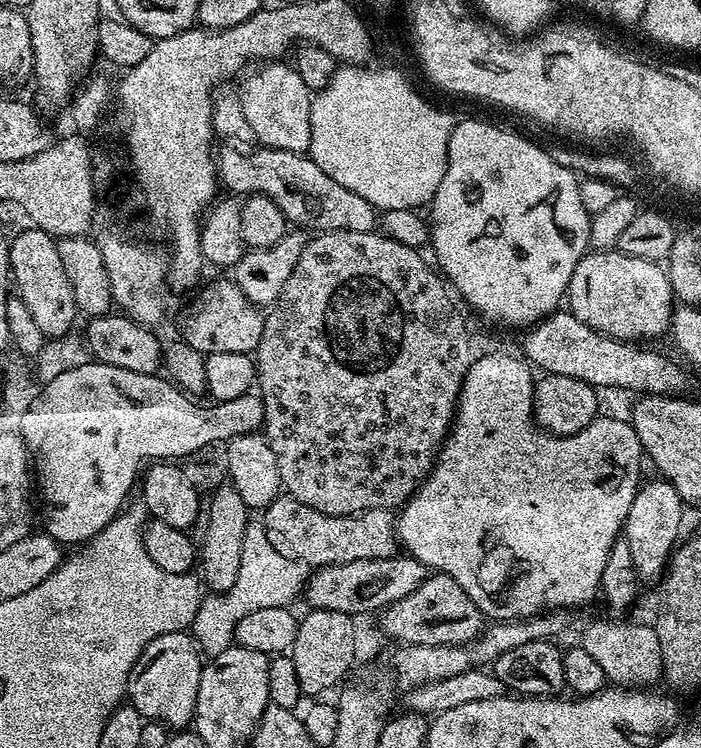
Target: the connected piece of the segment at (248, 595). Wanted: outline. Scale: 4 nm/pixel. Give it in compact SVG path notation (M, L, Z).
M252 522L245 530L235 585L227 592L207 593L199 604L198 612L204 612L204 608L252 608L255 612L289 607L292 600L296 596L298 598L307 587L309 575L309 565L279 554L278 550L271 546L263 523Z

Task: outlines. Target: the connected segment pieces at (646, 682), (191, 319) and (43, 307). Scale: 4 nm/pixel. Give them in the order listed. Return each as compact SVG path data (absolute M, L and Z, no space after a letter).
M607 618L596 620L584 628L578 640L579 647L586 650L598 661L598 666L608 675L609 681L616 686L647 689L661 683L664 663L662 662L662 646L658 642L658 634L651 623L631 624L628 618Z
M224 278L195 293L196 298L182 314L181 339L204 355L210 353L253 353L261 342L264 316L249 302L231 279Z
M28 226L25 232L20 232L17 236L15 233L10 240L11 279L14 281L15 291L20 300L26 302L26 306L34 318L34 323L38 325L38 330L42 330L45 338L69 335L73 331L72 323L78 320L74 290L70 286L70 278L66 278L66 270L62 266L62 258L58 256L56 241L57 237L46 234L42 229L35 226Z

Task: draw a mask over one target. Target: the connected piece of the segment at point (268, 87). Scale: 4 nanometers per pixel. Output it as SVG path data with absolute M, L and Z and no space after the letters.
M276 62L273 63L271 66L261 67L259 70L256 70L261 70L261 72L254 73L253 76L245 82L244 89L239 89L238 95L240 101L242 102L242 114L246 114L246 122L250 122L250 126L254 130L254 134L256 135L257 141L259 141L259 143L263 145L263 147L277 148L278 150L286 150L287 152L298 152L304 154L307 153L312 146L312 131L310 130L310 110L312 109L313 97L308 91L306 82L302 82L302 78L298 75L298 73L296 73L295 67L293 67L291 63L284 63L288 62Z

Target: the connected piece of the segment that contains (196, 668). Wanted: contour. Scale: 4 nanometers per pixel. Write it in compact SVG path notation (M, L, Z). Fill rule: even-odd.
M187 631L171 632L154 638L154 642L142 650L128 678L126 696L130 707L138 710L145 721L165 724L169 730L187 729L196 715L201 667L202 653Z

